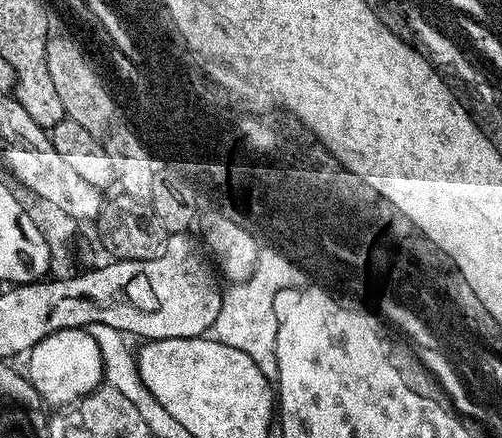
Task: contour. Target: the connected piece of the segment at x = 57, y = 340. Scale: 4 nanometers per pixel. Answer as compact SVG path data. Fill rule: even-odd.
M82 327L49 333L49 337L31 348L26 359L25 374L31 380L33 389L37 389L40 400L46 406L48 403L55 407L51 409L63 409L78 403L104 382L101 349L97 341L93 341L90 330Z

